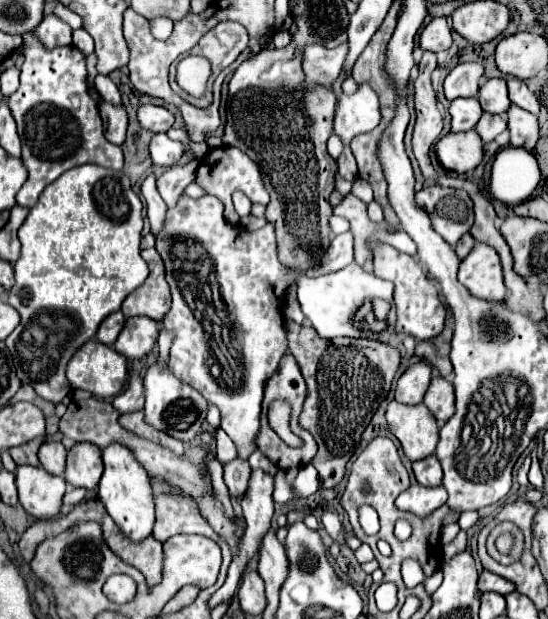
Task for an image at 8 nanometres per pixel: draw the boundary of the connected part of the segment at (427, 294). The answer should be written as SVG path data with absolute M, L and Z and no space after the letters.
M380 245L374 251L374 275L394 283L394 303L396 303L396 311L398 311L396 331L398 333L410 333L418 341L434 339L442 333L444 319L446 319L446 307L440 299L438 287L428 279L426 271L422 269L422 265L416 257L402 253L390 245Z

